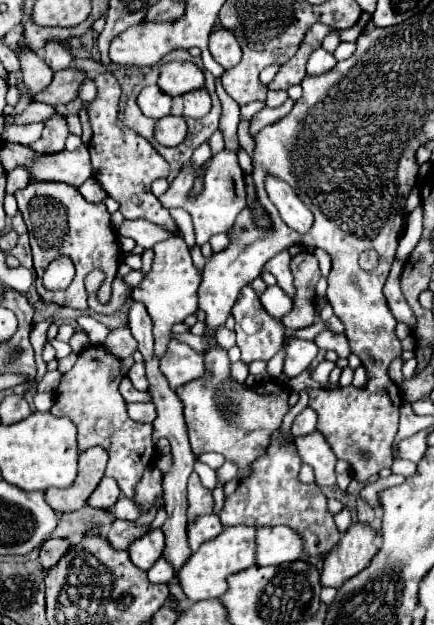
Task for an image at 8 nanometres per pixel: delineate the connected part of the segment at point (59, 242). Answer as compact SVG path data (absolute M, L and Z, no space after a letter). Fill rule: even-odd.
M30 182L24 190L16 192L16 200L18 200L18 210L22 212L24 222L28 226L30 246L34 254L34 268L38 272L36 288L38 288L38 294L44 298L44 302L54 302L58 306L70 306L74 310L84 312L88 308L84 278L94 268L104 272L104 282L97 292L97 298L100 302L108 302L114 276L118 270L120 244L112 230L110 212L106 210L106 206L86 202L82 194L76 188L70 188L68 184L50 184L50 182ZM56 254L68 254L76 264L76 276L72 284L60 292L52 292L42 286L44 268L48 262L56 258Z

